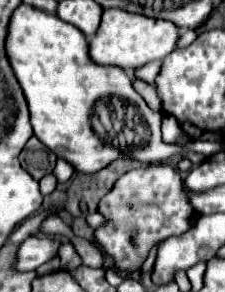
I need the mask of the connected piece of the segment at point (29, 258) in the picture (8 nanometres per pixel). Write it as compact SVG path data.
M29 236L21 246L17 254L17 270L37 270L41 264L49 262L51 258L59 256L61 240L57 238L35 238Z

